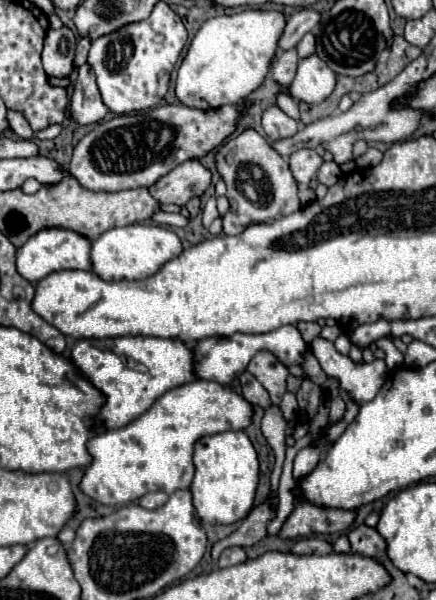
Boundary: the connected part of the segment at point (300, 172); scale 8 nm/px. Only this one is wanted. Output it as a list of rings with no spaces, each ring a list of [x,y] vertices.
[[[300,149],[298,153],[290,155],[292,175],[298,183],[304,183],[304,185],[308,185],[312,181],[312,177],[316,175],[316,171],[322,163],[324,163],[322,157],[314,149]]]

